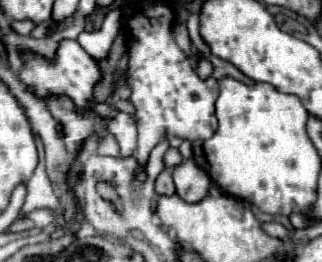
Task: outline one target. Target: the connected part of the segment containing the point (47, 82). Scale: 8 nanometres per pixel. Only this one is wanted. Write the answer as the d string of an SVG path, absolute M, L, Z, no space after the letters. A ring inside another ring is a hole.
M64 39L60 41L58 49L56 49L56 57L54 61L38 55L38 53L32 53L32 51L24 51L22 53L22 69L18 73L20 81L26 85L26 89L36 95L38 99L48 99L48 97L70 97L74 101L74 105L82 111L90 111L98 117L108 117L114 107L112 103L104 101L96 101L94 99L94 87L102 81L102 71L98 67L98 63L78 45L78 41L70 41L70 39Z

